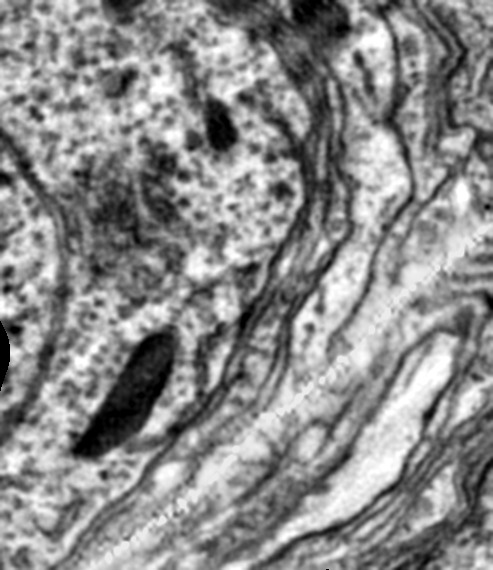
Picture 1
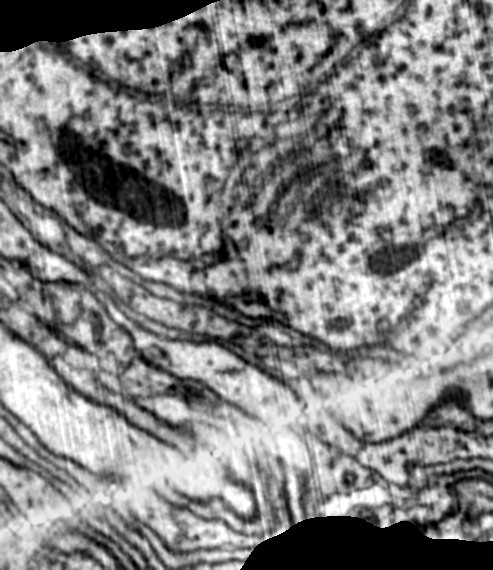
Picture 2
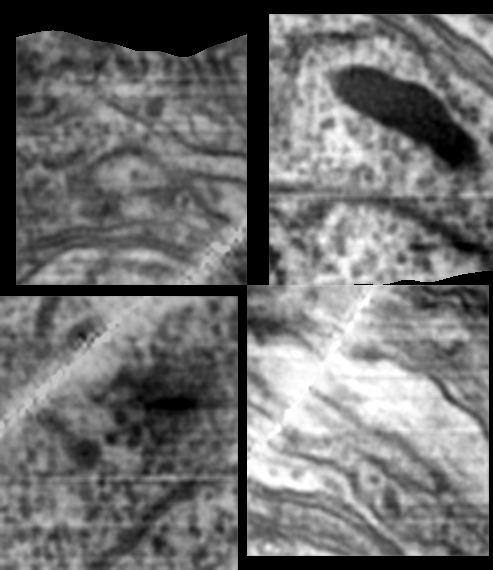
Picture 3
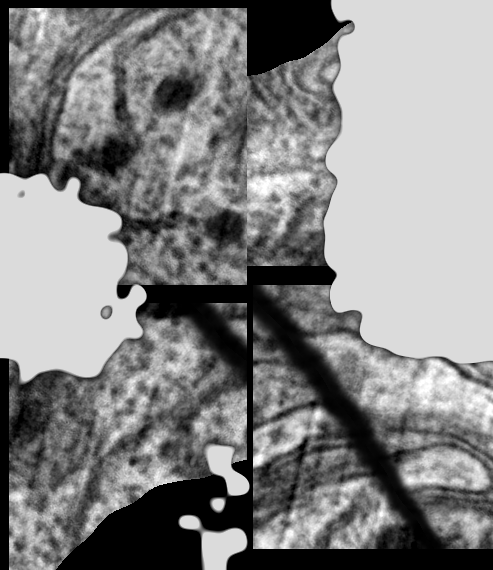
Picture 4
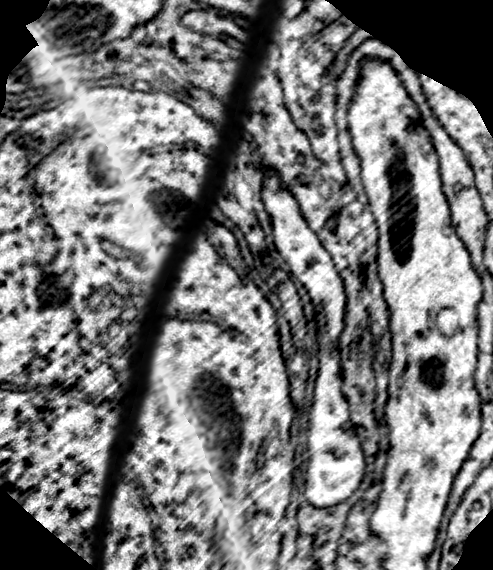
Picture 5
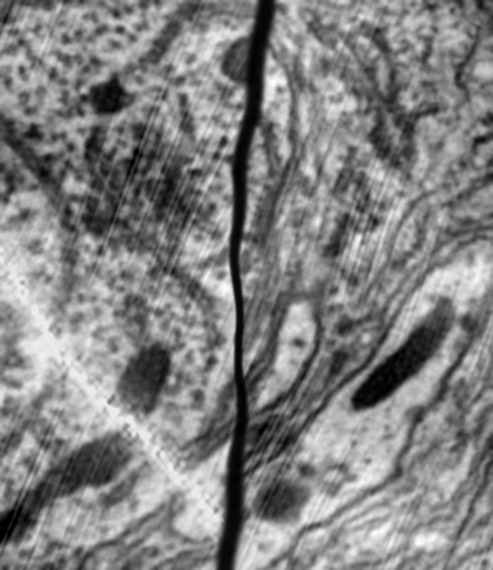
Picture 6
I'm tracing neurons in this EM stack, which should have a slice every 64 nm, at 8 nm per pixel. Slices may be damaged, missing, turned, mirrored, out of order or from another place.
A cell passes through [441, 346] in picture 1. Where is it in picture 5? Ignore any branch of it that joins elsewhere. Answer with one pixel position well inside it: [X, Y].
[424, 264]

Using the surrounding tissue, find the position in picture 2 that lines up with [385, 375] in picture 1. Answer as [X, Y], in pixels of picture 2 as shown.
[152, 429]

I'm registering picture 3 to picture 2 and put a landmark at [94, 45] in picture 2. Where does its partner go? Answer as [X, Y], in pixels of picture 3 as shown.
[429, 244]

